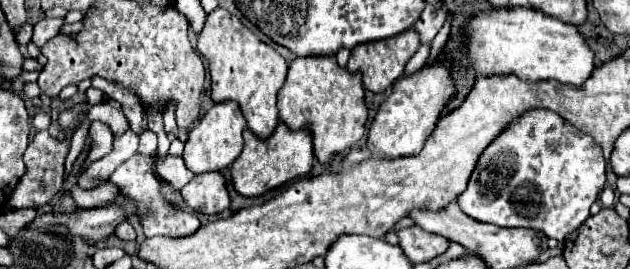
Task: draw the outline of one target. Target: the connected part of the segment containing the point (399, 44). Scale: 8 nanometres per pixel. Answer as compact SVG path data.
M406 30L406 34L400 34L398 38L388 38L386 42L370 42L366 46L356 46L352 50L346 70L350 74L360 72L364 80L364 88L368 88L374 94L380 94L380 92L386 92L404 74L404 66L416 54L418 46L420 46L420 40L414 30Z

